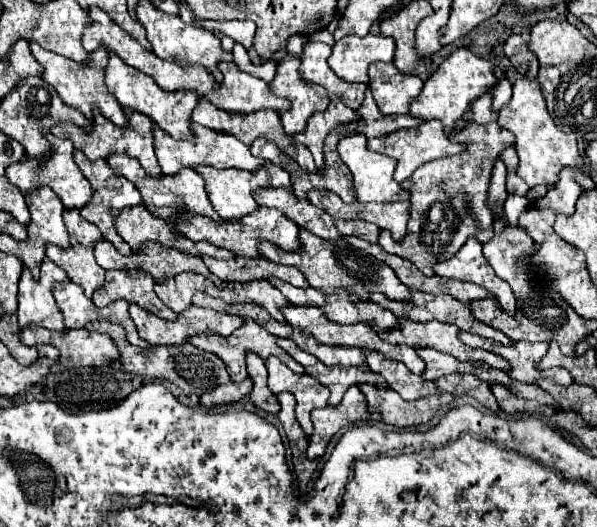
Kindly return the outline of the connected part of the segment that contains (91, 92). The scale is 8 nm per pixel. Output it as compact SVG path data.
M30 43L30 51L32 51L32 55L36 57L36 61L44 67L42 79L44 79L48 85L52 85L52 87L58 91L58 95L60 95L68 105L80 109L88 119L92 119L92 107L98 107L100 113L102 113L106 119L110 119L114 125L118 125L118 127L126 127L126 125L128 125L128 121L126 121L126 117L124 117L124 113L122 113L120 103L116 101L116 97L114 97L114 95L106 89L106 85L104 85L104 69L106 69L106 65L108 65L108 51L106 51L104 47L98 47L96 51L90 53L90 63L76 63L76 61L72 61L72 59L66 59L66 57L62 57L62 55L56 55L56 53L52 53L52 51L42 49L38 43Z

